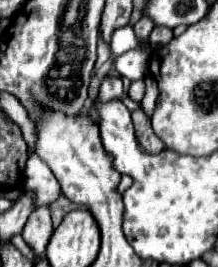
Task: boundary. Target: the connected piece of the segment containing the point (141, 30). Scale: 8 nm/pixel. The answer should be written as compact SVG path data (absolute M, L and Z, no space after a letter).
M143 16L143 18L141 18L133 28L135 28L135 34L137 34L139 38L147 40L147 38L149 38L149 34L151 34L151 30L153 30L153 26L155 26L155 24L153 24L149 18L145 18L145 16Z

